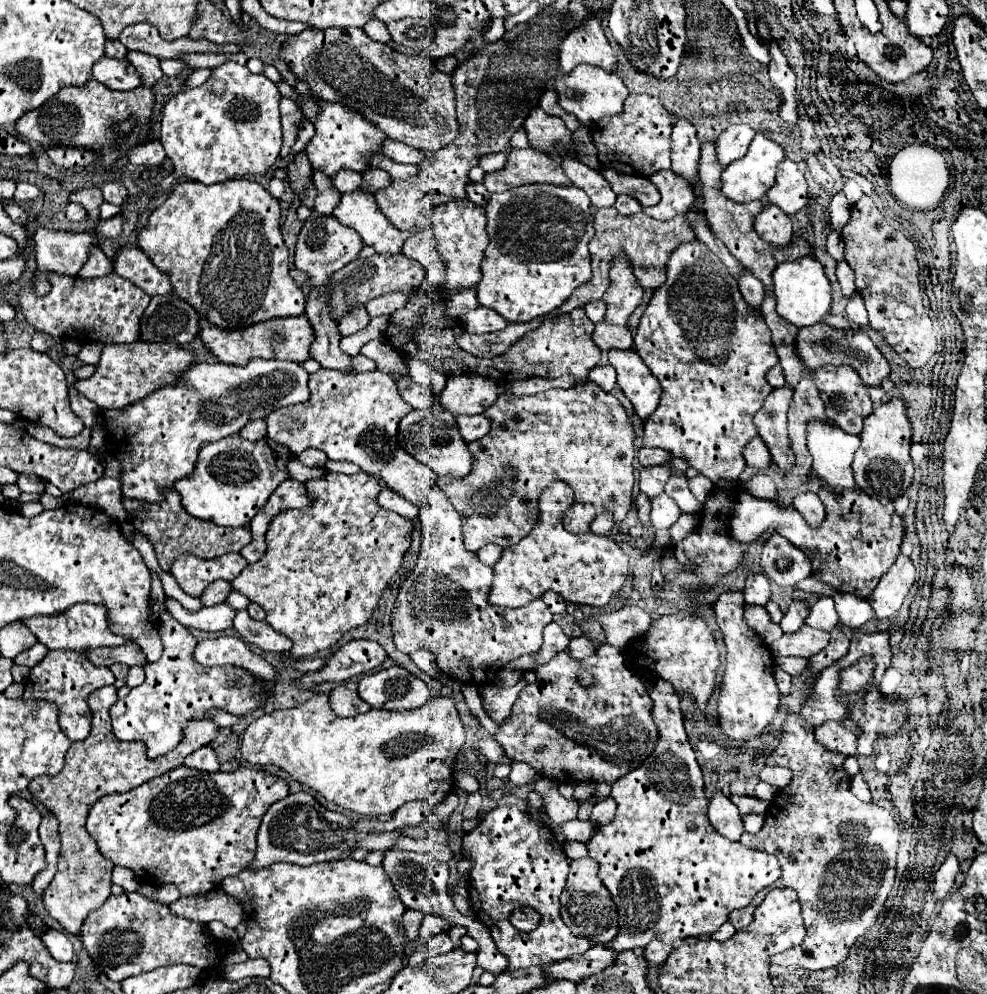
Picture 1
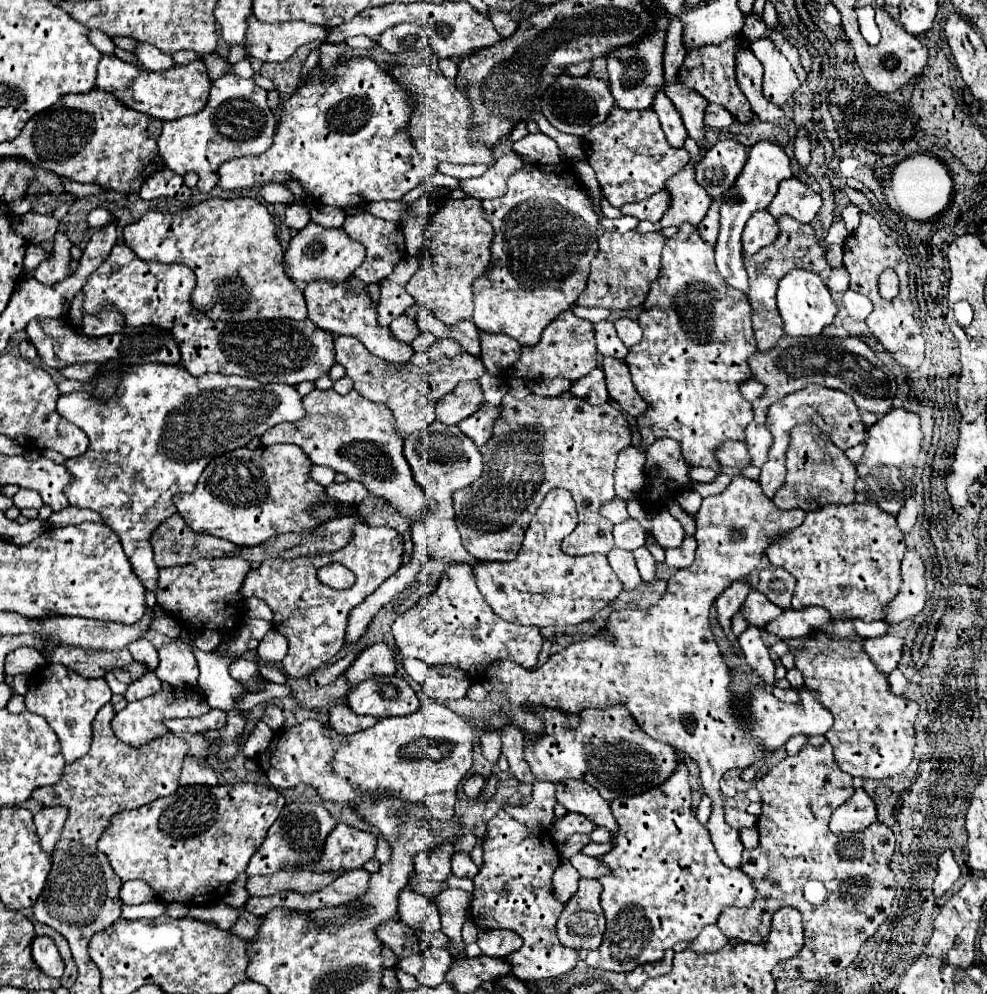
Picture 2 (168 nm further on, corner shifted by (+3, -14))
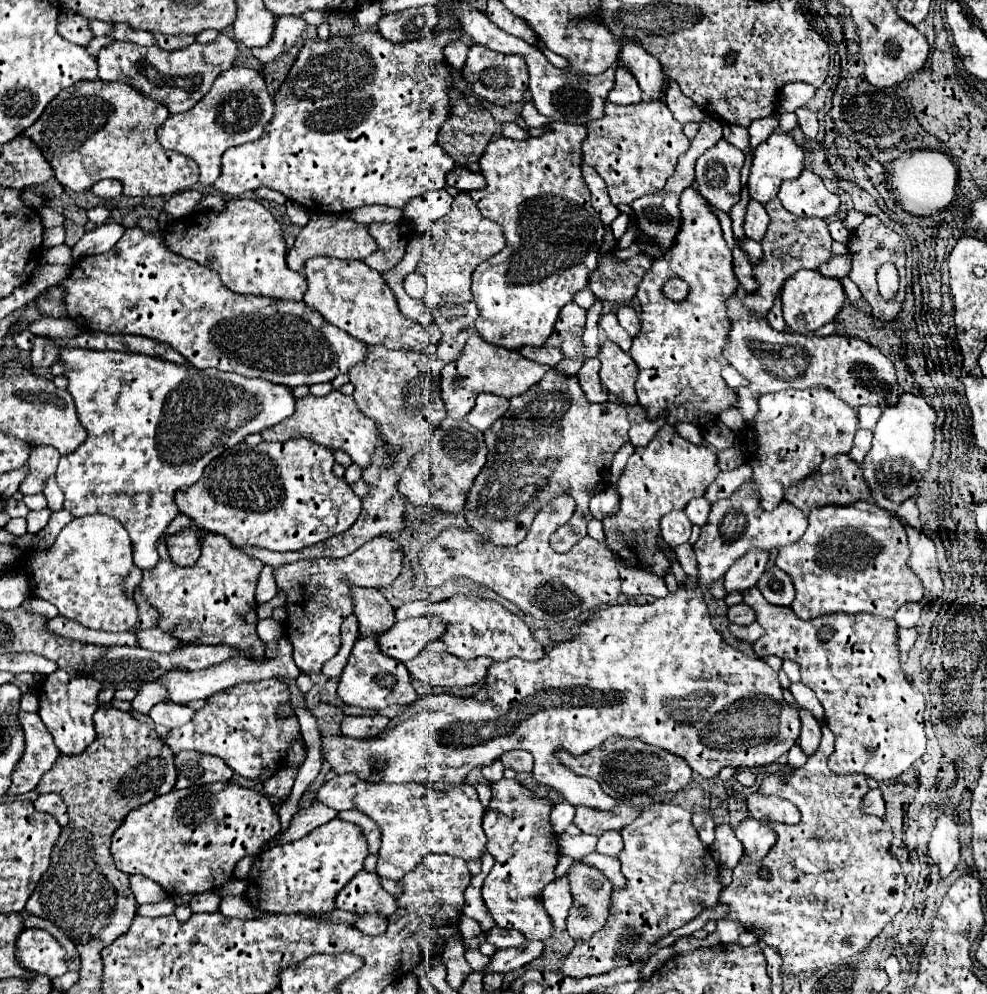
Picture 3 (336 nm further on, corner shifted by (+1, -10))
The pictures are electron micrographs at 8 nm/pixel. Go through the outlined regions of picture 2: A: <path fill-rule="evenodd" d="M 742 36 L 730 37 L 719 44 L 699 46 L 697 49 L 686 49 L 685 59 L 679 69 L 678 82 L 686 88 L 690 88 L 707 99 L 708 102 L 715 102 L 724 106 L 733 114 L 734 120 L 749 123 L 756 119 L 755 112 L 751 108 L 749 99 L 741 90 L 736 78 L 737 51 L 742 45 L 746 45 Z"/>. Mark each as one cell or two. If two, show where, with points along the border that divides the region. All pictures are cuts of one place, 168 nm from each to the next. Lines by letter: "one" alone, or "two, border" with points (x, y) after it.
A: one

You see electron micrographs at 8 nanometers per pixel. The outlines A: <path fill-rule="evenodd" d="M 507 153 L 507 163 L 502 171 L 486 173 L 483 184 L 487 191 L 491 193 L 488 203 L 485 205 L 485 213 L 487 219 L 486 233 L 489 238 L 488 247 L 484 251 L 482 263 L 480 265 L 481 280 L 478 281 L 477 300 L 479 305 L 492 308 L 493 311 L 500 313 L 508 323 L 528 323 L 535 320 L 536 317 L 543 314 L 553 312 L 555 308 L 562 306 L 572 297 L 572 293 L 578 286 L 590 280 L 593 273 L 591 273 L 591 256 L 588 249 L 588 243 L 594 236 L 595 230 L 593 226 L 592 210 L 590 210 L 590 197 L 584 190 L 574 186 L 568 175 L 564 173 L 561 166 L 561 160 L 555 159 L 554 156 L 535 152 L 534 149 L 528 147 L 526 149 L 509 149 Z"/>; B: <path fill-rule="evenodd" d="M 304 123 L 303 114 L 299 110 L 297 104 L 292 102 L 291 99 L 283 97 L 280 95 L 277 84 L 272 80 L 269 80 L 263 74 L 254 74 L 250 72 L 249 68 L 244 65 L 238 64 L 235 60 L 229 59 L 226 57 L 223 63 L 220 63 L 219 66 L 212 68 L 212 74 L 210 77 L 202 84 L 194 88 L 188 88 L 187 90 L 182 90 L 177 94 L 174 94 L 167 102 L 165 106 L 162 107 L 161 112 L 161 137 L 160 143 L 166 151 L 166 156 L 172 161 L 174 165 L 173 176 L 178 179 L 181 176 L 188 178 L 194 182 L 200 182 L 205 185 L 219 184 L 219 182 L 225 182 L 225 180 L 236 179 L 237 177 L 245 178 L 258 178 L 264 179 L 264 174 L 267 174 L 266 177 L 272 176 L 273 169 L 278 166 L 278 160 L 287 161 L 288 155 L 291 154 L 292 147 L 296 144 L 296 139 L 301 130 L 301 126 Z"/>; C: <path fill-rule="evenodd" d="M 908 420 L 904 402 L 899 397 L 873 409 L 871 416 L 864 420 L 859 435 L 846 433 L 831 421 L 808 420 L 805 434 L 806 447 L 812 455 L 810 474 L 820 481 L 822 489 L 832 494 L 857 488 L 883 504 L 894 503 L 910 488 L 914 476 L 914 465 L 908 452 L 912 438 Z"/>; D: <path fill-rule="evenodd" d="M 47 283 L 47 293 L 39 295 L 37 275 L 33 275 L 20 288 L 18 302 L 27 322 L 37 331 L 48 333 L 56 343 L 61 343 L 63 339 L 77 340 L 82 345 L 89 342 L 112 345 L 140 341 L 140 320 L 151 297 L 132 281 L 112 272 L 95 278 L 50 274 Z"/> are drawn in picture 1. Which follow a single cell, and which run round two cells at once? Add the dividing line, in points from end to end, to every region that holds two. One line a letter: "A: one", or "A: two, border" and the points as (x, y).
A: two, border (572, 185), (525, 183), (512, 189), (491, 194)
B: two, border (283, 97), (278, 104), (280, 129), (282, 132), (279, 157)
C: two, border (859, 435), (860, 442), (853, 453), (850, 465), (852, 479), (856, 487)
D: one

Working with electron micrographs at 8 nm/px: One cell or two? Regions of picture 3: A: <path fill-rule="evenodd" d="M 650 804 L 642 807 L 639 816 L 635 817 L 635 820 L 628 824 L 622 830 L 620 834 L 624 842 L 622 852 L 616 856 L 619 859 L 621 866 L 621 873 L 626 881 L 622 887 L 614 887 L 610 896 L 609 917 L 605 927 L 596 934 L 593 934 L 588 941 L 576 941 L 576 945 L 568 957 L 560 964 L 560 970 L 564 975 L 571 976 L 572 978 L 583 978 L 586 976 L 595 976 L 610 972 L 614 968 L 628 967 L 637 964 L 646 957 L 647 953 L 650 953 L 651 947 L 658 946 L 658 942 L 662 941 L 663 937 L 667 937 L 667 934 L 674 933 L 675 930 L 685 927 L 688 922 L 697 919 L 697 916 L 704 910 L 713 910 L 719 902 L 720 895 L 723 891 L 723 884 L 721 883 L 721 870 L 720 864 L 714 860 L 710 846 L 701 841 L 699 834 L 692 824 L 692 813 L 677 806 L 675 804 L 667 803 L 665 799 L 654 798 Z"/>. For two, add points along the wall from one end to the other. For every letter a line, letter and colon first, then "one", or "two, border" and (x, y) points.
A: one

